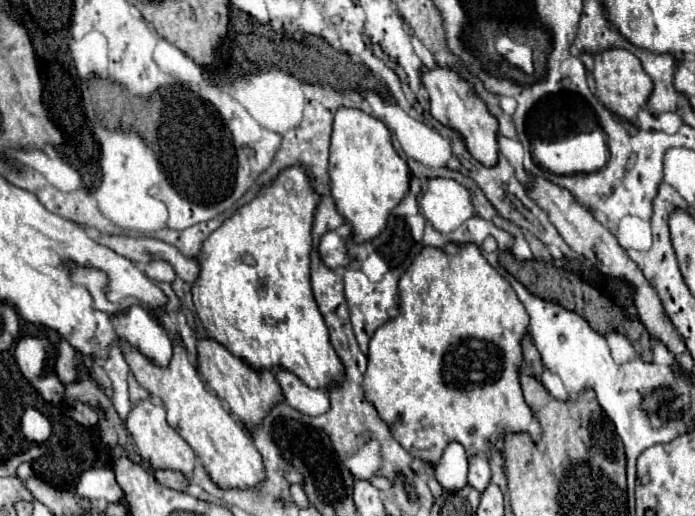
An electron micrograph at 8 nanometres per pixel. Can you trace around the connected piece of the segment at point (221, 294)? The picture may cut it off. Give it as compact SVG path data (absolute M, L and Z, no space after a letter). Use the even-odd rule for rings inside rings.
M288 168L274 184L264 186L256 200L242 206L216 232L208 236L200 254L200 276L192 286L194 306L208 336L222 344L230 354L244 360L252 370L284 368L296 374L308 388L332 388L344 380L344 364L330 344L330 332L316 306L310 286L310 248L312 216L316 210L316 192L312 192L306 170ZM242 254L252 254L256 266L240 262Z

